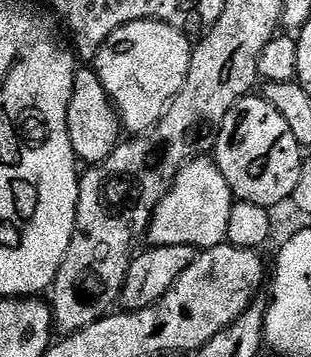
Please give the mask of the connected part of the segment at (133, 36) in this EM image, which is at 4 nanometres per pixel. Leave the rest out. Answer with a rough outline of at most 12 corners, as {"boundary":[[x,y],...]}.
{"boundary":[[152,18],[104,41],[94,69],[143,136],[186,80],[189,35]]}

